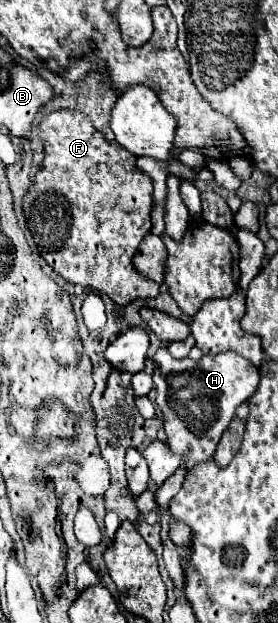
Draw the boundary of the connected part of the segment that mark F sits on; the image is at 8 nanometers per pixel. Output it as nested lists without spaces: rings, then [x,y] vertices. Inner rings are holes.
[[[53,112],[41,122],[39,130],[41,140],[45,142],[45,160],[41,170],[37,172],[35,184],[23,198],[23,210],[25,222],[43,258],[59,274],[63,274],[67,282],[73,282],[81,288],[105,292],[115,304],[125,306],[137,298],[155,298],[159,294],[159,284],[137,272],[137,268],[133,266],[137,248],[143,236],[151,230],[149,212],[153,180],[137,168],[135,156],[131,156],[117,142],[107,142],[103,134],[93,128],[91,120],[87,120],[87,116],[83,116],[81,112]]]

